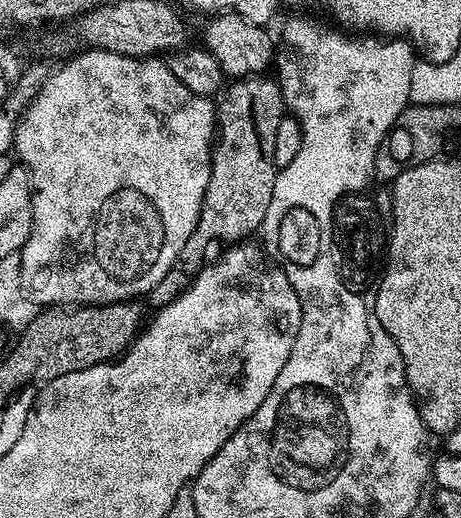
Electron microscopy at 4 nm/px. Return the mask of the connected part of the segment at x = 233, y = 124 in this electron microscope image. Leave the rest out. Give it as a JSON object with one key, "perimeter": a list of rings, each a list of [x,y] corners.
{"perimeter":[[[266,74],[245,75],[236,78],[226,84],[222,92],[223,100],[217,103],[217,138],[213,144],[211,157],[211,172],[209,173],[209,185],[207,192],[203,195],[203,209],[199,213],[199,220],[195,231],[185,241],[185,249],[177,253],[177,261],[157,281],[157,285],[149,292],[152,308],[164,307],[171,303],[175,296],[194,279],[199,268],[203,266],[207,255],[207,239],[215,239],[218,235],[235,235],[231,237],[243,237],[246,231],[254,232],[261,225],[261,221],[269,215],[269,197],[273,197],[273,181],[277,170],[275,163],[275,138],[279,135],[279,118],[285,115],[285,104],[283,102],[283,88],[278,82],[266,79]]]}

